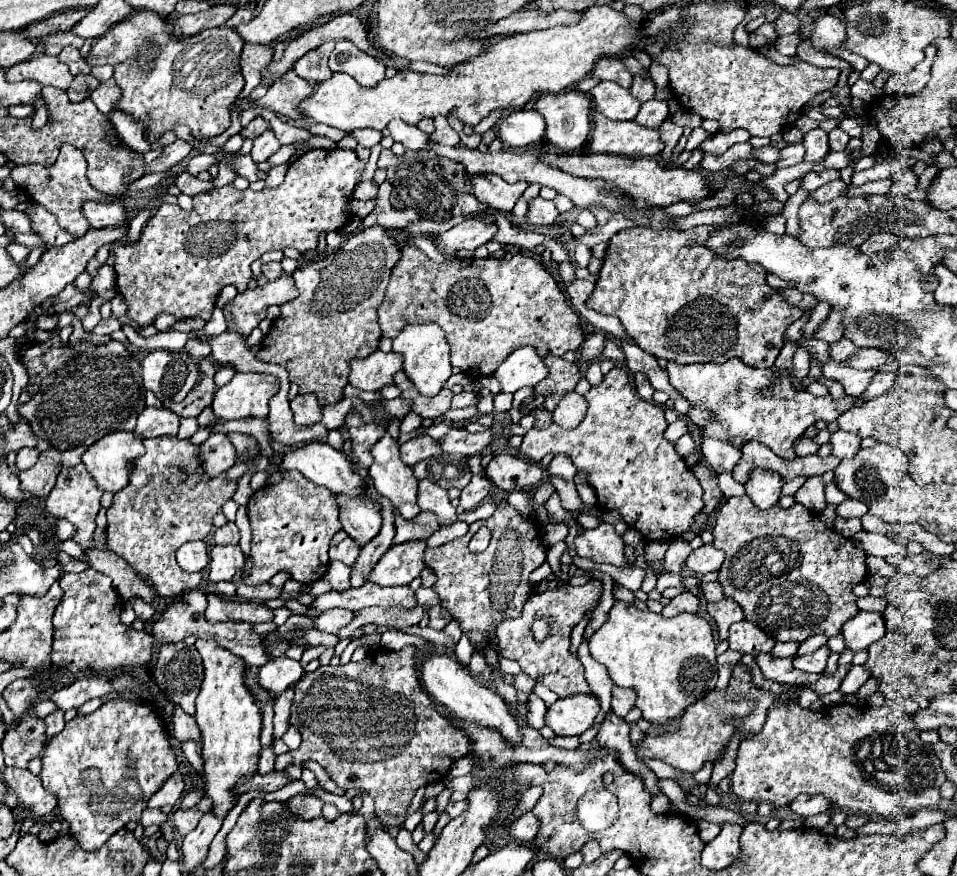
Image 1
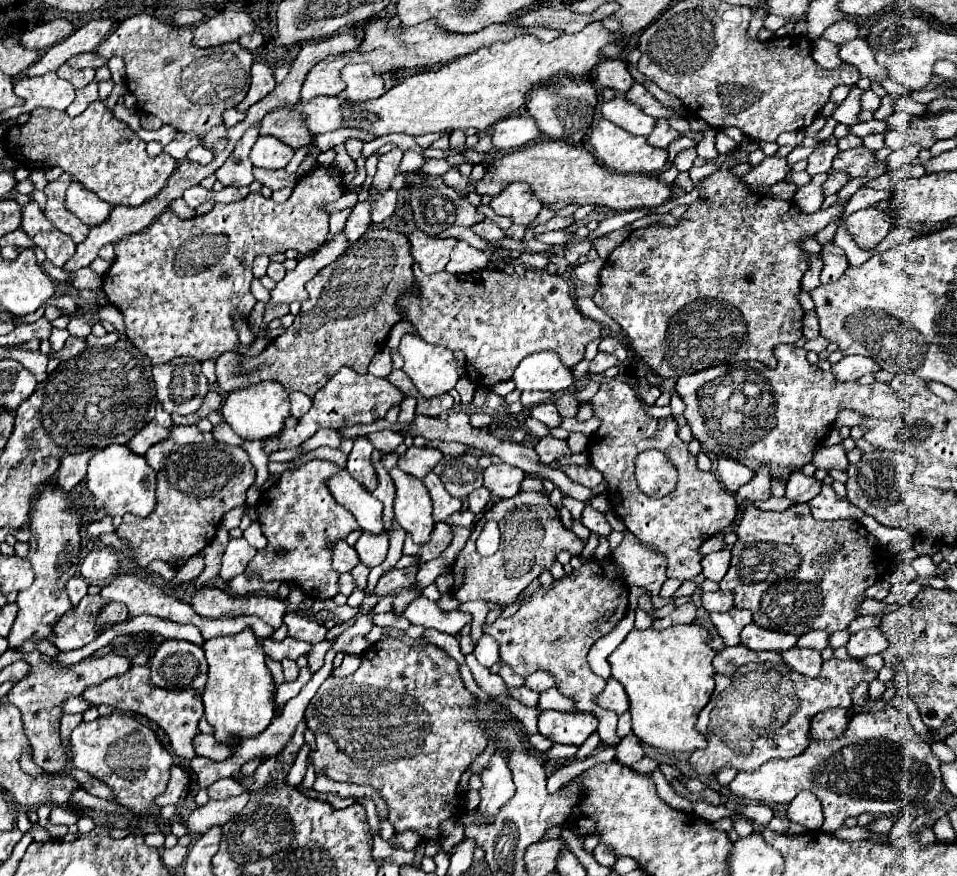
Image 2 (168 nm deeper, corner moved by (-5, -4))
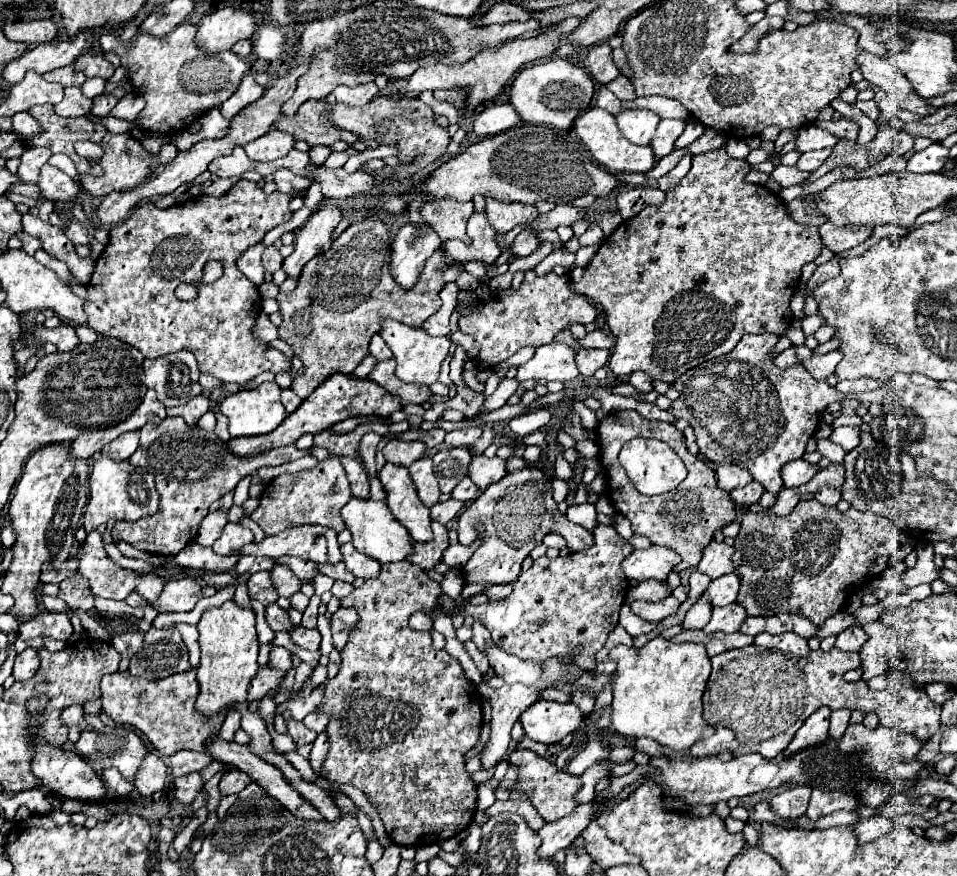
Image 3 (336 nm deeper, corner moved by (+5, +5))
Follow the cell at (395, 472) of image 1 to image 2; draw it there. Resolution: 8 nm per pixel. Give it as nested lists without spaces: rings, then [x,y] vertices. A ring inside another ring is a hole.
[[[385,454],[381,460],[397,488],[395,520],[405,528],[407,534],[411,534],[413,542],[425,544],[429,542],[435,526],[431,516],[431,498],[419,478],[397,470],[397,458],[397,454]]]

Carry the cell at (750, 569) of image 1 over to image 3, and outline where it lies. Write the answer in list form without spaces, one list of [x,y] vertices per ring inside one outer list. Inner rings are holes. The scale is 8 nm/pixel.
[[[815,499],[799,501],[789,515],[755,513],[749,509],[743,513],[741,531],[733,543],[733,565],[741,579],[737,603],[745,607],[747,615],[799,613],[813,625],[821,625],[827,617],[839,613],[851,593],[861,587],[861,583],[865,583],[875,557],[881,557],[885,551],[883,543],[889,539],[889,531],[895,531],[897,541],[899,531],[885,517],[877,519],[873,513],[857,509],[839,513],[837,507],[825,507]]]

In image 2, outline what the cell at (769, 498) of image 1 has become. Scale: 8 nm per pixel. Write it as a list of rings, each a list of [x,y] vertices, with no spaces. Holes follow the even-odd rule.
[[[793,472],[789,476],[789,482],[787,482],[787,492],[785,496],[789,500],[793,500],[795,504],[801,504],[801,502],[809,502],[813,496],[817,496],[821,492],[821,480],[813,478],[813,476],[805,476],[803,472]]]

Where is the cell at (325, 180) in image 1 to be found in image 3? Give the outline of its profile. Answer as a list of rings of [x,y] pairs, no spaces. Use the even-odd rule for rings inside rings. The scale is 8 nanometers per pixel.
[[[239,181],[221,197],[193,197],[169,209],[159,209],[153,203],[139,205],[127,221],[117,223],[109,231],[109,245],[95,261],[95,271],[87,285],[87,325],[105,337],[117,337],[137,347],[145,357],[161,357],[179,349],[189,349],[195,355],[199,369],[215,375],[223,383],[245,383],[263,371],[289,371],[291,361],[281,351],[269,349],[267,343],[251,335],[255,317],[261,313],[261,295],[257,287],[241,275],[235,261],[247,247],[261,243],[267,231],[291,219],[291,199],[293,195],[279,191],[265,195],[253,181]],[[211,259],[221,261],[225,273],[215,283],[203,285],[197,299],[179,301],[175,297],[175,287],[179,283],[199,281],[203,265]]]

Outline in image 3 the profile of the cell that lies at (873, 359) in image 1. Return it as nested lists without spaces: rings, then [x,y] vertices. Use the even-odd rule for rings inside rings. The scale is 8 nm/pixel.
[[[831,351],[827,355],[813,355],[811,359],[803,361],[803,365],[809,369],[809,373],[817,379],[817,381],[825,381],[827,377],[833,375],[835,365],[841,361],[841,353],[839,351]]]

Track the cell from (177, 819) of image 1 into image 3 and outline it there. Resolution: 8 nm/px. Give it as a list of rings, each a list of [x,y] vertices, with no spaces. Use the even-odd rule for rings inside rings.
[[[231,769],[219,781],[219,791],[221,791],[221,795],[235,795],[241,789],[245,789],[249,783],[251,783],[251,777],[247,777],[247,773],[243,773],[239,769]]]

